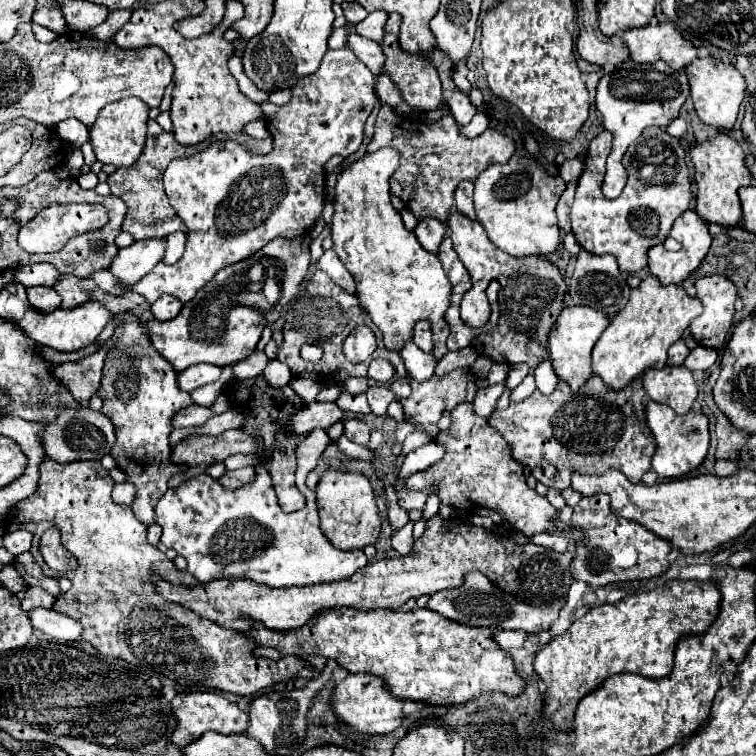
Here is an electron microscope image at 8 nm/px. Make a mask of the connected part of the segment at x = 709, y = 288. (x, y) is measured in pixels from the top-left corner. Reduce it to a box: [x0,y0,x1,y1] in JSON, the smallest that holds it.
[690,276,736,348]

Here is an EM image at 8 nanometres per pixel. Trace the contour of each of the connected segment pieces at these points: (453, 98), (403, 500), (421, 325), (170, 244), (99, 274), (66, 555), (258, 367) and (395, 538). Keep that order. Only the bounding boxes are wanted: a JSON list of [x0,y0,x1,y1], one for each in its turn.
[[446,90,478,126],[398,488,426,510],[412,320,432,352],[162,232,186,264],[90,270,114,294],[40,528,76,572],[230,350,268,380],[392,522,414,554]]

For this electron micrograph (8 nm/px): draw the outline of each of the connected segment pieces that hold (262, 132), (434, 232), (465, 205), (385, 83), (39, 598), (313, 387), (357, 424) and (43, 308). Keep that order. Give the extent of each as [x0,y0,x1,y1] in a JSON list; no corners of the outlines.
[[244,120,270,138],[414,218,446,254],[454,180,474,218],[376,74,404,108],[21,588,54,610],[290,378,320,402],[344,418,370,446],[28,288,60,314]]

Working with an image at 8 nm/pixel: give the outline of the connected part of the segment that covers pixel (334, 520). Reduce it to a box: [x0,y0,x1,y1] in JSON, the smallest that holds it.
[316,468,380,550]

